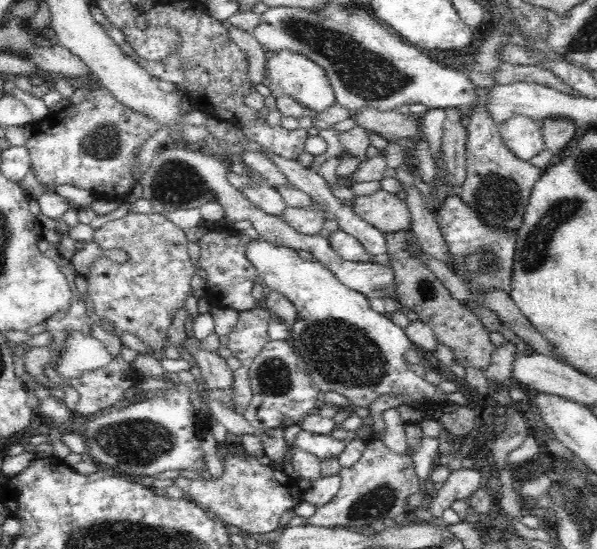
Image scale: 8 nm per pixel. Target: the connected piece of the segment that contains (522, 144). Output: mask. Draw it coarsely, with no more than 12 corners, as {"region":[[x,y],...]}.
{"region":[[510,118],[500,136],[528,162],[546,148],[540,122]]}

